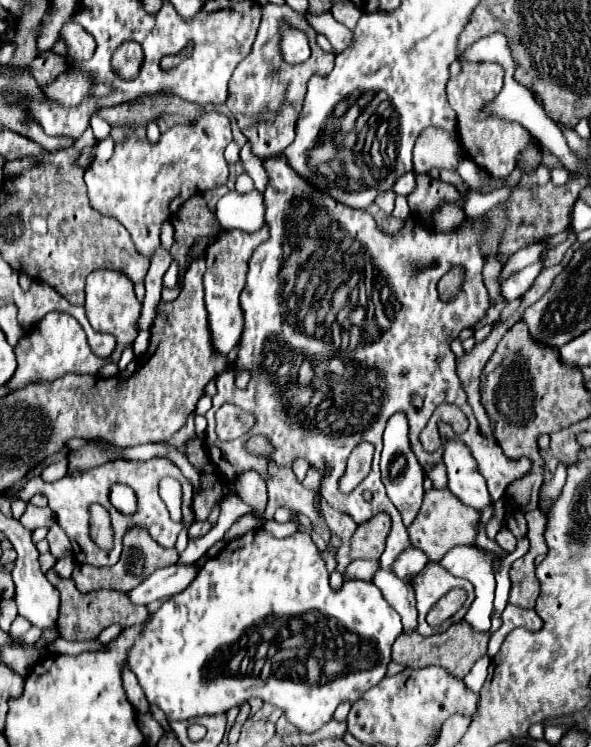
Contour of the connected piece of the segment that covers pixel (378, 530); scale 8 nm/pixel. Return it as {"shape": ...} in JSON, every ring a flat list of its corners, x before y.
{"shape":[[379,513,367,523,361,523,351,539,353,559,373,559,377,561,385,549,385,537,389,533,391,519,387,513]]}

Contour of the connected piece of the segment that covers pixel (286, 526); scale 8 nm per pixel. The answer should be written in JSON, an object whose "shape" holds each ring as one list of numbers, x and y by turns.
{"shape":[[269,521,269,523,265,523,265,527,263,527,267,533,271,533,273,537,291,537,291,535,295,535,299,529,297,529,297,525,295,523,277,523,277,521]]}

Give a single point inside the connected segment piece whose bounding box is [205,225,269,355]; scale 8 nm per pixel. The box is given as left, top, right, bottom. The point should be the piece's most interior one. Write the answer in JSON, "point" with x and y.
{"point":[226,257]}

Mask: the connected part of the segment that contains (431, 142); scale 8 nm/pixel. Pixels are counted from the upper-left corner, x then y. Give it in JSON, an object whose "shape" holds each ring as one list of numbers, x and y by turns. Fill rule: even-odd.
{"shape":[[425,129,415,143,413,165,415,173,429,173,431,169,457,169,457,139,441,129]]}

